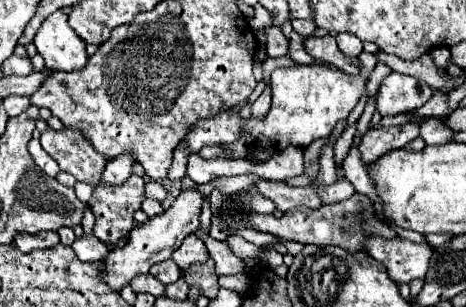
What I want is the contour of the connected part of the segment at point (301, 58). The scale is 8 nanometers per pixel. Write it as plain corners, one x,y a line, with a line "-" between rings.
290,21
288,23
285,23
281,27
281,29
289,41
288,56
293,61
295,61
298,64
312,64
312,63
324,64
334,70
337,69
332,64
328,64
324,61
316,60
316,59
312,58
306,52
306,50
304,49
304,45
303,45
304,38
301,35
299,35
297,32
294,31

